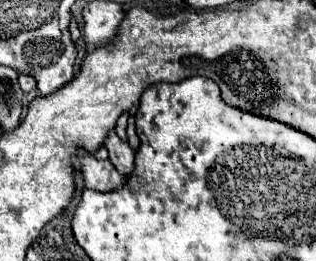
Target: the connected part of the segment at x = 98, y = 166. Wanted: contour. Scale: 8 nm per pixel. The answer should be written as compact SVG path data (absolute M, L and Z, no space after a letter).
M87 151L79 153L79 161L81 161L81 171L83 171L87 189L111 193L121 189L121 185L125 185L125 177L119 175L117 169L109 161L99 161Z

